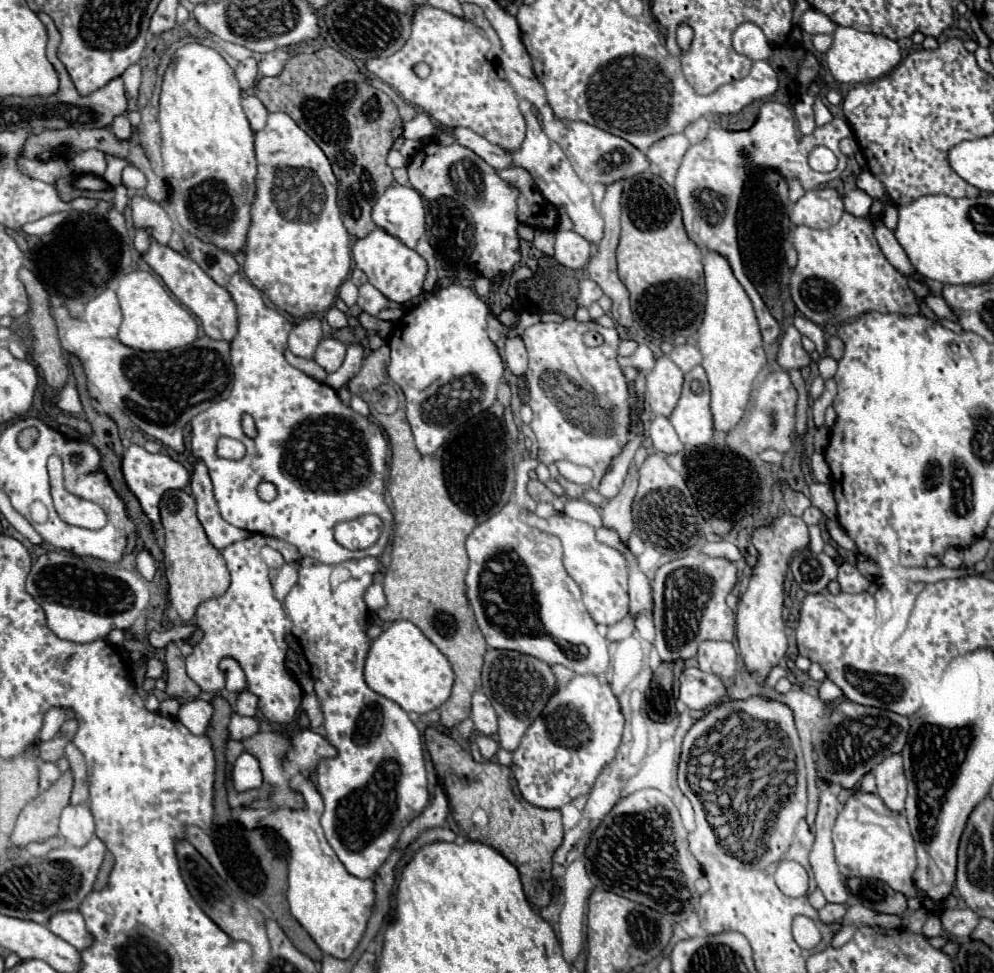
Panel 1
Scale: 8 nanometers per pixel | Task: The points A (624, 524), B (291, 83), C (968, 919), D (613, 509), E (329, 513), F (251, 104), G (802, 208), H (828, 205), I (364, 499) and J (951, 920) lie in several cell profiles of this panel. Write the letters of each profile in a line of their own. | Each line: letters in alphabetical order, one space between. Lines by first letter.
A D
B
C J
E I
F
G H

